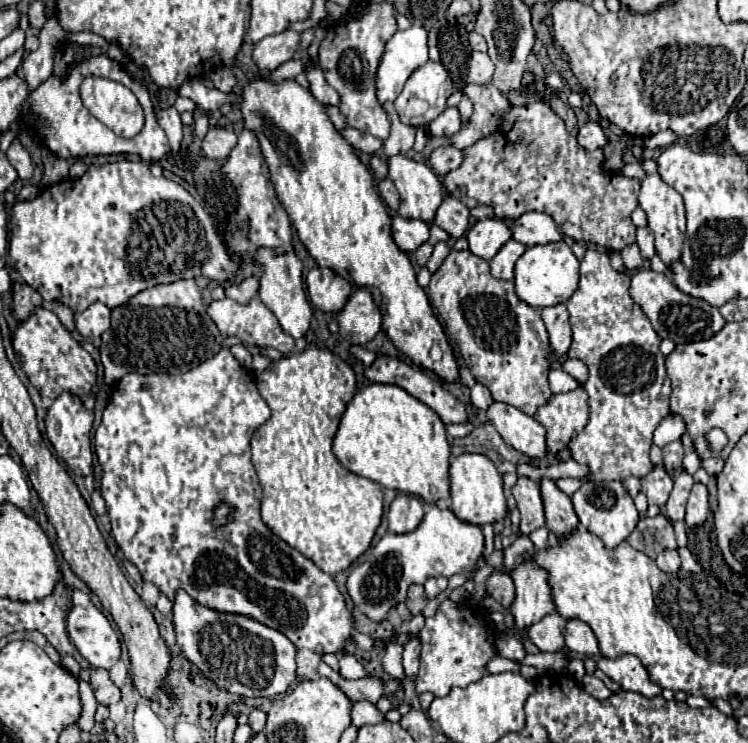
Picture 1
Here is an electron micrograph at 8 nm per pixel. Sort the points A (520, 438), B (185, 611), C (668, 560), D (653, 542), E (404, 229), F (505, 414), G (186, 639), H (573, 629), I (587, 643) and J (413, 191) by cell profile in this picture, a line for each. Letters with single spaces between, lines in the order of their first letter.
A F
B G
C
D
E
H I
J

